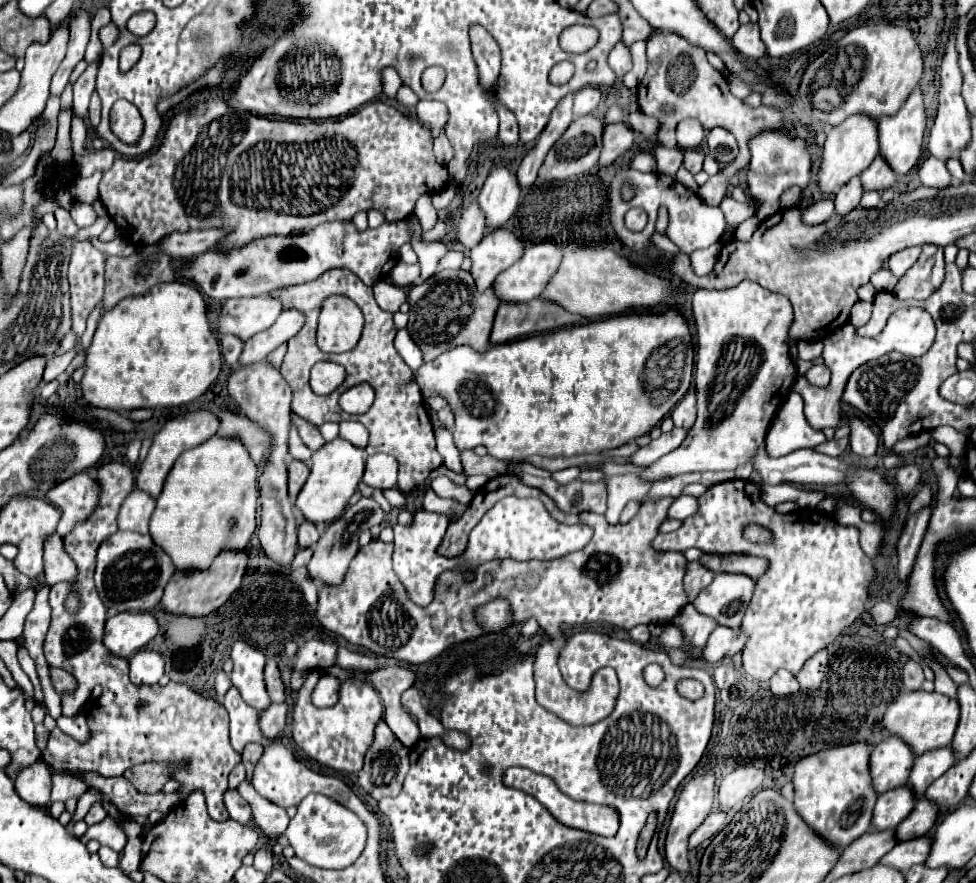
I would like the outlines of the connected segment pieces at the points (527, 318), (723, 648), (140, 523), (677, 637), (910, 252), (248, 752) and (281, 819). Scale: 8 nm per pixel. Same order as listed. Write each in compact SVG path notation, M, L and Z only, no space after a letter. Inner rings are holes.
M529 300L529 304L501 304L491 330L491 344L503 344L521 336L557 330L579 324L583 316L573 316L549 300Z
M717 626L705 644L703 656L709 662L717 662L723 656L733 656L741 652L743 646L745 646L745 632L741 632L741 628Z
M135 488L121 506L119 520L117 520L119 528L139 532L139 534L149 534L149 520L151 520L155 502L157 500L149 496L145 490Z
M672 624L665 626L659 640L663 648L682 647L684 642L680 629Z
M921 246L905 248L905 250L897 252L897 254L893 254L893 256L889 258L889 270L891 270L895 276L903 276L903 274L911 268L911 264L919 258L919 254L921 254Z
M247 744L245 750L243 750L243 764L247 768L247 776L251 780L251 774L253 774L253 768L257 764L257 760L261 758L263 754L263 746L261 744Z
M243 780L237 790L249 802L249 806L253 810L253 822L263 830L263 834L269 838L269 842L275 842L275 838L279 838L289 824L287 812L283 808L271 804L269 800L261 798L249 780ZM251 790L253 790L253 794L249 794Z

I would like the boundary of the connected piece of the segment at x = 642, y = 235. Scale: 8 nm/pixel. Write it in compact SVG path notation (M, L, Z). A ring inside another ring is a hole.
M633 168L631 170L621 170L611 180L611 186L609 186L609 206L611 206L611 224L613 224L613 228L617 232L617 236L629 248L635 248L635 250L641 250L641 248L649 246L649 238L655 232L657 210L661 206L665 206L669 214L669 228L667 228L665 236L669 236L671 242L677 244L677 248L683 250L688 255L693 250L697 250L697 248L709 248L711 244L717 244L719 242L719 236L723 236L723 230L725 230L725 218L723 218L723 212L719 208L705 204L693 190L685 188L675 178L663 176L663 174L641 174L637 170L633 170ZM625 184L631 184L633 190L635 190L635 194L633 194L631 200L623 200L623 196L621 196L621 188ZM633 206L643 208L647 212L647 216L649 216L649 222L647 222L647 226L645 226L643 232L631 232L631 230L625 228L623 216Z

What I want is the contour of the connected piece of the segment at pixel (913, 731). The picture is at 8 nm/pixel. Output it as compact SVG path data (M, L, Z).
M925 690L905 692L887 708L883 724L891 734L903 738L913 748L915 756L921 756L927 750L951 744L959 724L959 702L939 692L925 692Z

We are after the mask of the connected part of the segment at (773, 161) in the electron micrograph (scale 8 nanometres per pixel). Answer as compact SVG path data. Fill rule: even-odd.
M762 132L749 141L751 164L747 170L747 190L751 202L755 204L755 216L765 220L773 216L781 208L781 194L791 188L799 186L801 190L807 188L811 180L811 154L807 142L801 138L787 138L781 132Z

